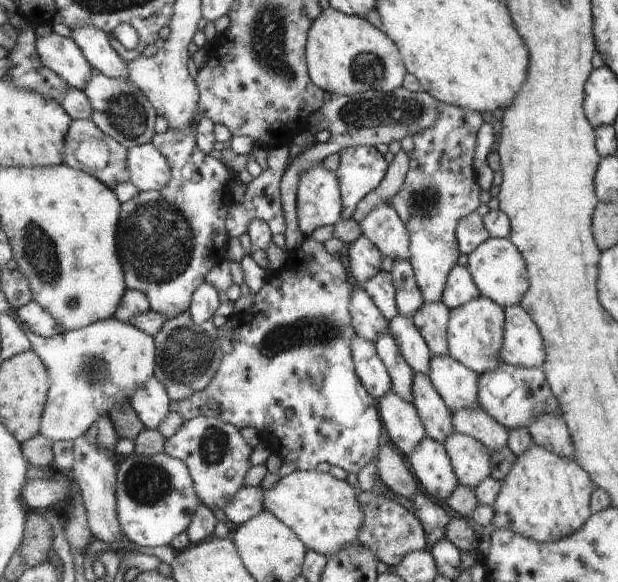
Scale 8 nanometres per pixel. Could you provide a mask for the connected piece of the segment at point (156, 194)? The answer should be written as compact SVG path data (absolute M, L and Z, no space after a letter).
M194 127L155 133L151 144L166 158L171 178L164 189L138 192L136 197L121 204L116 226L116 253L124 272L126 288L143 293L148 299L150 310L169 320L189 311L192 294L203 284L206 274L226 259L230 235L225 221L231 205L236 203L232 187L239 178L218 159L200 151L196 145Z

